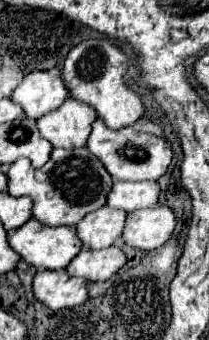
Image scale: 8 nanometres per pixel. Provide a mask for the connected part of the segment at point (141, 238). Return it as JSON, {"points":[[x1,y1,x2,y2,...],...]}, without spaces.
{"points":[[151,206,127,214,123,240,125,246,143,252,163,246,175,230,175,214,167,206]]}

